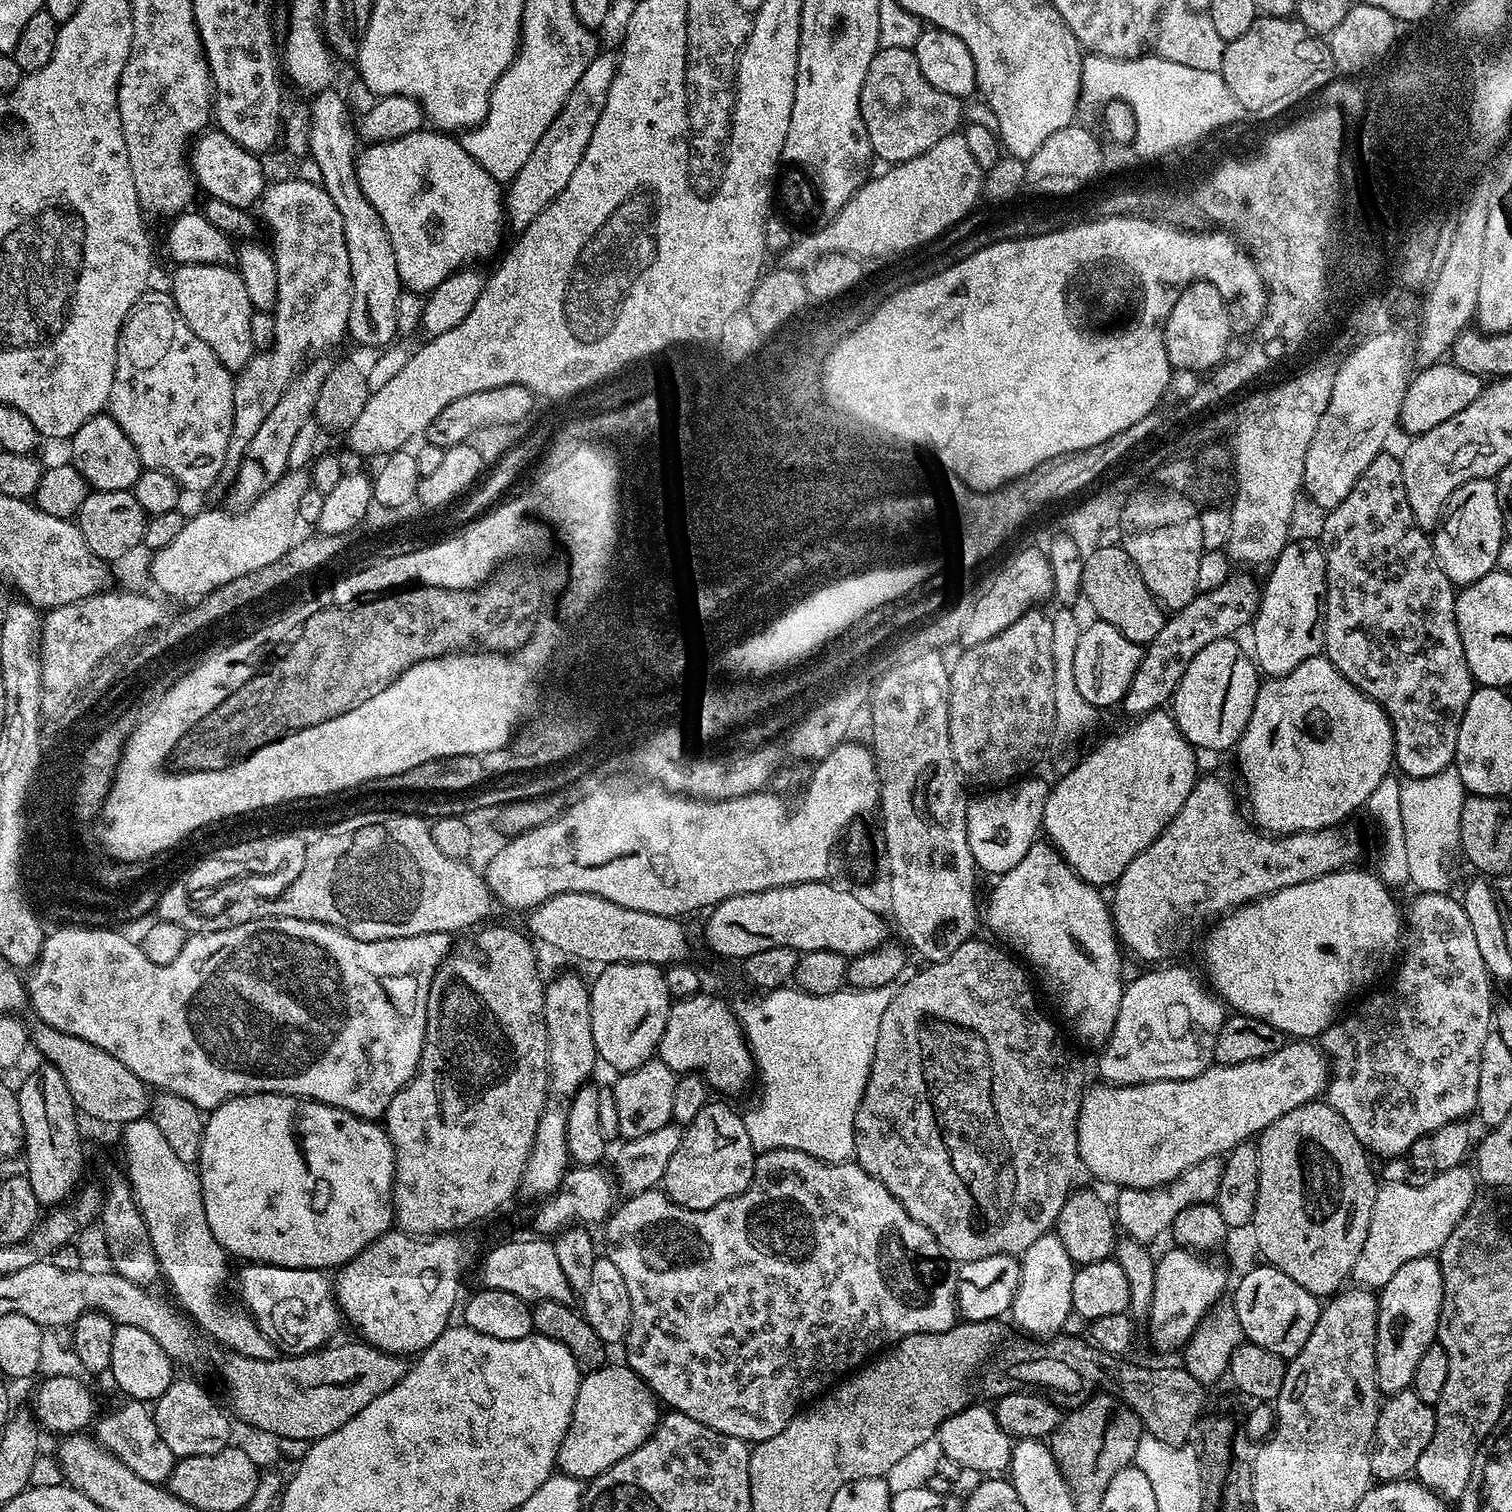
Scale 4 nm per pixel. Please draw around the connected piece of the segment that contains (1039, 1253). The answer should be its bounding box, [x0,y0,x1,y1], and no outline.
[1010,1234,1077,1338]

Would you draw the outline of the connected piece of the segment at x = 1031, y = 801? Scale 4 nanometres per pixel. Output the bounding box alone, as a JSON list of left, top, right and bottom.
[967,777,1050,875]

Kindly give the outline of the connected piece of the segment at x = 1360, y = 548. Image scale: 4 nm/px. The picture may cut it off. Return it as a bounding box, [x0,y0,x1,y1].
[1318,450,1474,779]

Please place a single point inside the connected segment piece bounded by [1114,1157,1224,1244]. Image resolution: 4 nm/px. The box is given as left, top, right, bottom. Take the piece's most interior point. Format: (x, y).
(1144, 1213)

